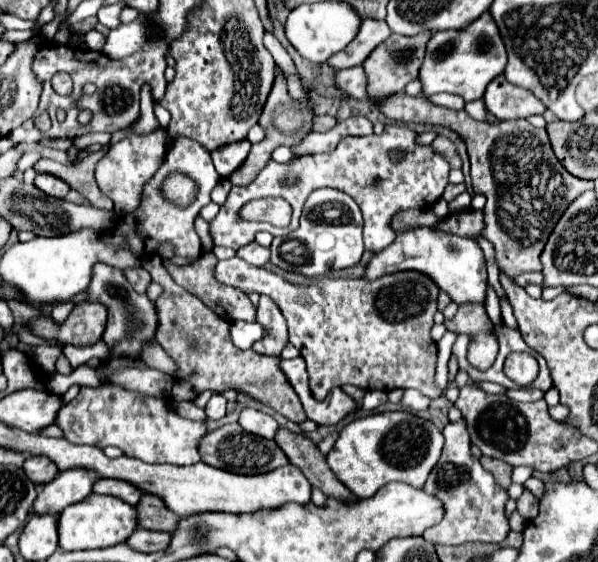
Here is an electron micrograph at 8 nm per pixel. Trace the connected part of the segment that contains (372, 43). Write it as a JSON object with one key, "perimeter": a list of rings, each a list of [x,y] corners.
{"perimeter":[[[364,19],[362,27],[356,35],[356,39],[348,45],[348,49],[332,55],[328,59],[330,67],[334,69],[346,69],[346,67],[354,67],[354,65],[362,65],[366,61],[366,57],[382,43],[386,41],[386,37],[390,37],[392,31],[388,27],[386,21],[372,21],[372,19]]]}

